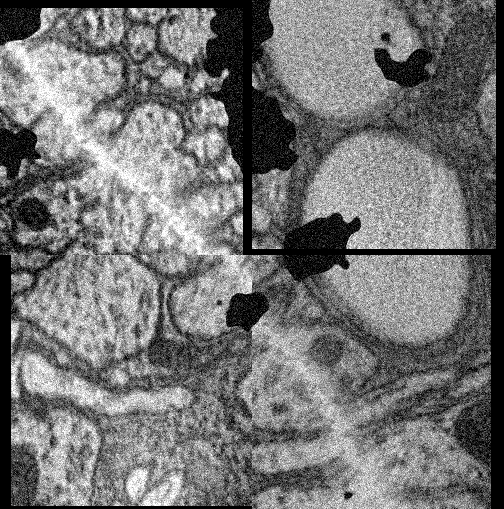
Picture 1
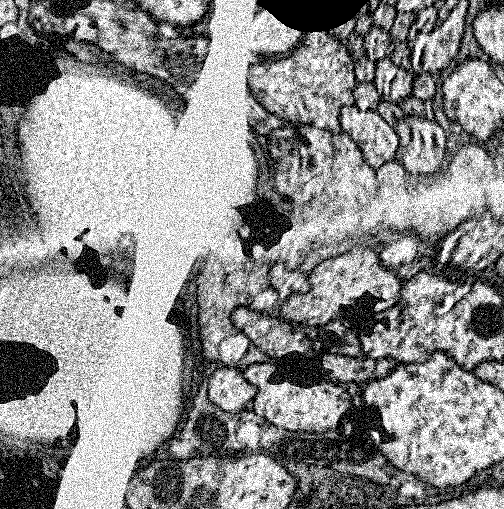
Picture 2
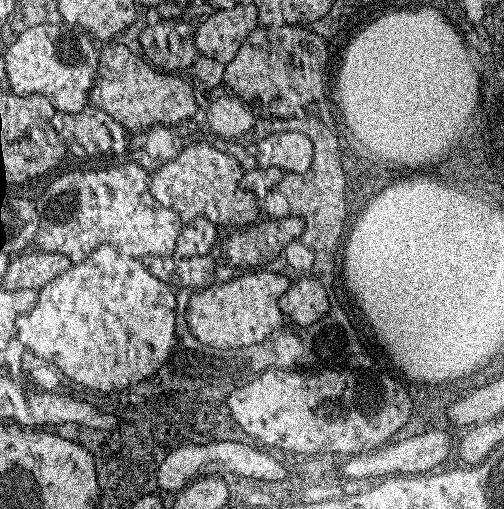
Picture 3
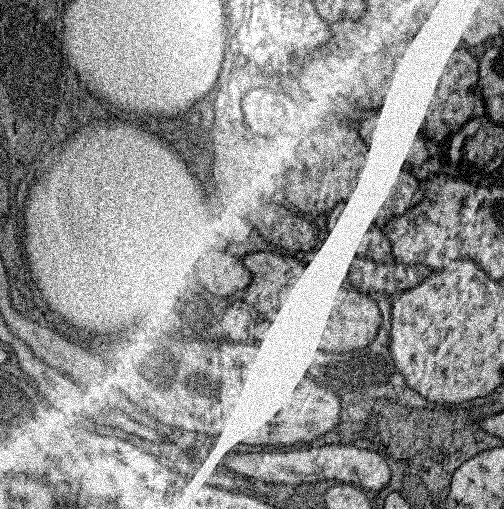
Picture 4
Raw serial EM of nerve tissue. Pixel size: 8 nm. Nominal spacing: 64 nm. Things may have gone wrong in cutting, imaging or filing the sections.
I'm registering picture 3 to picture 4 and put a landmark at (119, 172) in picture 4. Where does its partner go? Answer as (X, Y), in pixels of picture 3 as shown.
(435, 222)

